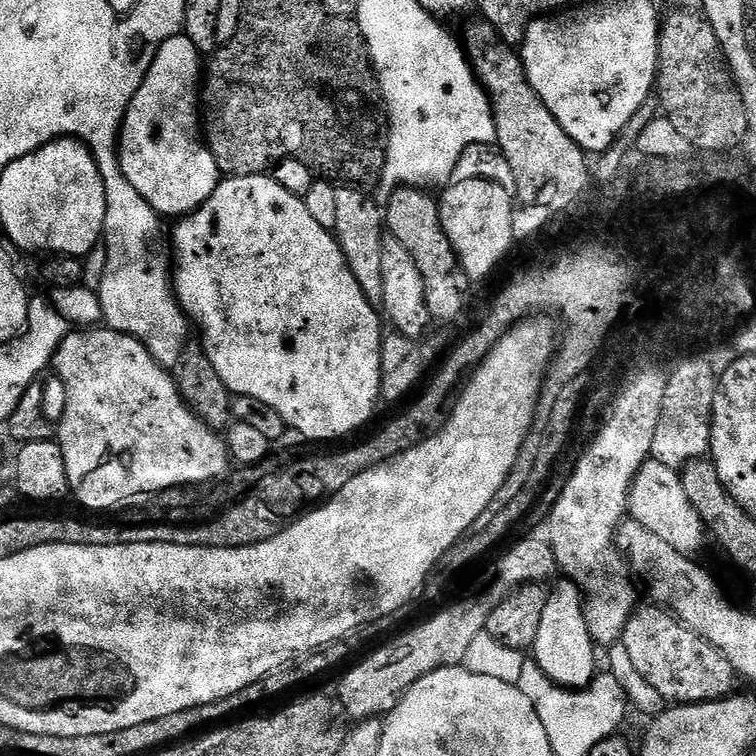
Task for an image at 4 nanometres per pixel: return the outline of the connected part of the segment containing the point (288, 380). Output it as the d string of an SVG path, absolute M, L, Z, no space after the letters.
M271 175L262 176L229 176L221 179L220 185L206 198L201 208L188 213L175 221L176 229L172 232L172 248L176 251L174 260L174 291L184 315L193 325L200 324L204 331L202 347L205 356L218 370L218 378L226 382L228 391L237 396L258 398L258 402L266 402L278 414L282 414L285 425L296 432L301 432L308 440L332 440L335 436L344 436L355 428L360 428L372 416L372 407L380 396L381 384L381 342L384 330L380 324L375 305L366 299L364 291L358 286L357 279L342 254L340 243L335 235L319 225L306 210L301 197L290 194L290 190L282 190Z

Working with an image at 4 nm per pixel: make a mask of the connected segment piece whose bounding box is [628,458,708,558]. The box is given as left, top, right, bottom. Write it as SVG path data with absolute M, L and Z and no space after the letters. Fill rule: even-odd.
M651 458L646 461L632 484L628 509L631 519L644 526L649 532L658 534L663 541L679 548L684 556L692 558L696 556L695 552L703 550L704 536L706 540L708 531L690 498L687 497L677 469ZM687 540L688 544L684 544Z

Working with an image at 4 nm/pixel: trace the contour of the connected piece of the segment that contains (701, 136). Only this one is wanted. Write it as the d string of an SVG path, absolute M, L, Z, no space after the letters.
M677 9L665 15L660 30L656 94L680 134L703 153L730 152L750 134L748 111L716 31L701 13Z

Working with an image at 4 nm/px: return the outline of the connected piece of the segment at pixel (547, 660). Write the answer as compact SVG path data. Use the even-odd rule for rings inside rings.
M563 582L548 592L546 610L542 610L542 626L531 651L538 667L561 688L585 688L597 675L596 651L590 630L584 617L584 597L577 584ZM536 652L536 653L535 653Z

